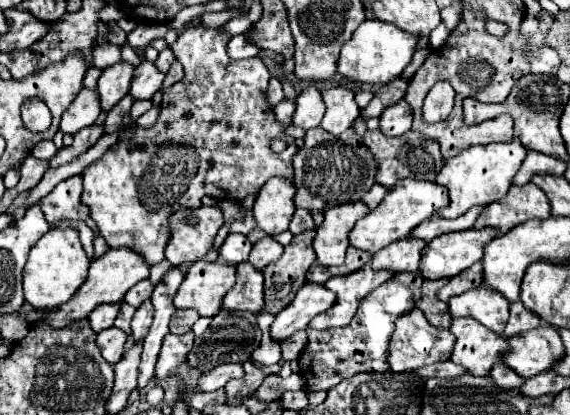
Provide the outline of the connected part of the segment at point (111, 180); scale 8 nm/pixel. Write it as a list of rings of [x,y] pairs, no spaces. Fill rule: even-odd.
[[[201,25],[179,31],[179,39],[171,45],[177,53],[185,77],[171,85],[163,93],[161,113],[157,125],[151,129],[137,127],[137,133],[131,141],[117,141],[107,153],[83,169],[83,193],[81,203],[91,211],[91,219],[99,227],[99,235],[111,249],[127,247],[141,255],[145,263],[159,263],[165,259],[163,247],[167,243],[167,215],[175,211],[177,205],[199,207],[203,195],[215,199],[243,199],[239,195],[249,195],[249,183],[253,183],[253,193],[267,183],[271,177],[283,177],[293,181],[291,155],[295,155],[295,139],[283,133],[283,125],[277,123],[273,109],[265,103],[265,91],[269,83],[269,71],[261,59],[229,59],[225,45],[231,37],[221,29],[205,29]],[[281,137],[287,143],[287,149],[273,153],[269,143],[271,139]],[[239,183],[245,183],[245,193],[239,193]]]

